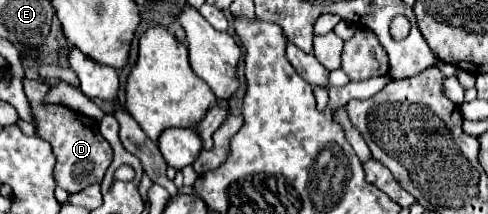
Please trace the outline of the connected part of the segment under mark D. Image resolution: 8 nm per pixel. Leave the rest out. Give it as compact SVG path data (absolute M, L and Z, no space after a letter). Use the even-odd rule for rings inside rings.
M24 78L22 84L24 84L24 94L30 102L36 136L50 142L50 146L52 146L52 154L56 158L56 166L54 166L56 186L74 194L92 184L100 184L102 176L106 174L108 166L112 164L114 152L112 152L112 146L108 144L108 140L100 134L98 122L80 112L74 112L68 106L44 104L44 96L50 90L48 84L44 84L40 80L28 80L28 78Z

